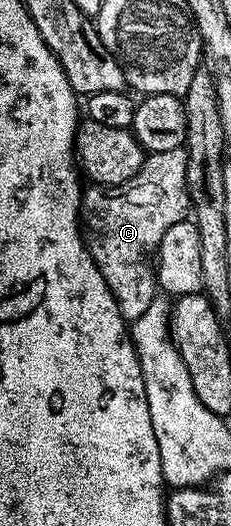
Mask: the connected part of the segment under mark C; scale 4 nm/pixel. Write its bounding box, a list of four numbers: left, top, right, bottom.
[80,147,190,322]

